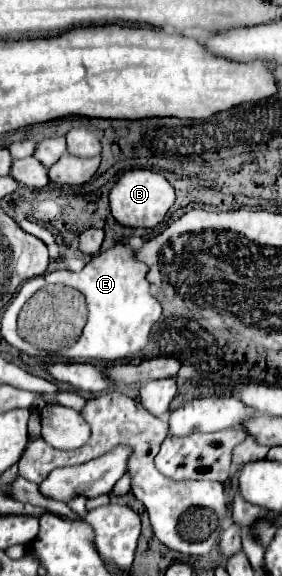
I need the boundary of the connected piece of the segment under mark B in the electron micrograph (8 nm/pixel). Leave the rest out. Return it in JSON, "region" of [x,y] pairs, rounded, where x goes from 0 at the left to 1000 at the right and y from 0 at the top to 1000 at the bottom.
{"region":[[[532,293],[447,297],[390,332],[397,377],[447,394],[553,394],[582,384],[596,363],[617,356],[617,325],[574,300]]]}

